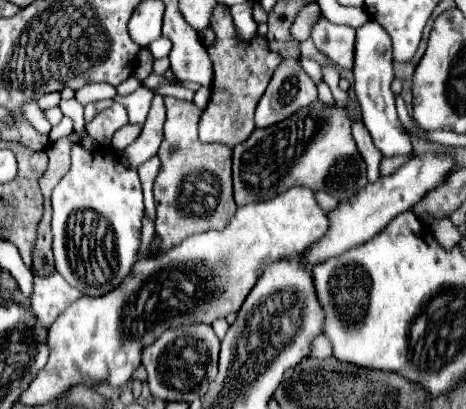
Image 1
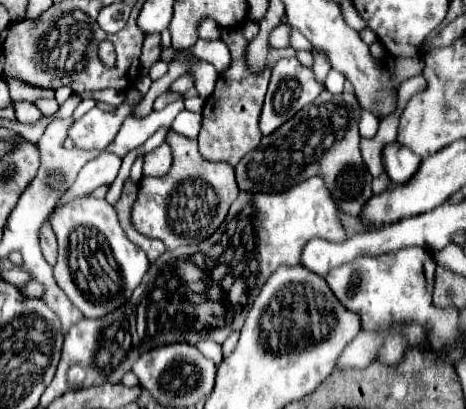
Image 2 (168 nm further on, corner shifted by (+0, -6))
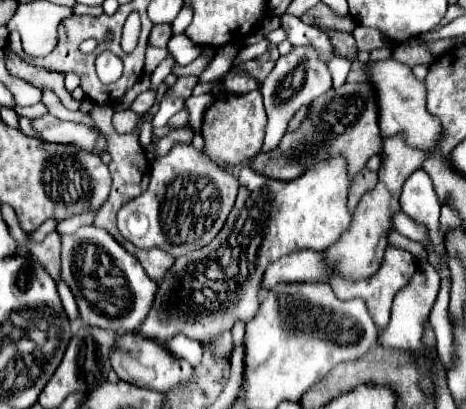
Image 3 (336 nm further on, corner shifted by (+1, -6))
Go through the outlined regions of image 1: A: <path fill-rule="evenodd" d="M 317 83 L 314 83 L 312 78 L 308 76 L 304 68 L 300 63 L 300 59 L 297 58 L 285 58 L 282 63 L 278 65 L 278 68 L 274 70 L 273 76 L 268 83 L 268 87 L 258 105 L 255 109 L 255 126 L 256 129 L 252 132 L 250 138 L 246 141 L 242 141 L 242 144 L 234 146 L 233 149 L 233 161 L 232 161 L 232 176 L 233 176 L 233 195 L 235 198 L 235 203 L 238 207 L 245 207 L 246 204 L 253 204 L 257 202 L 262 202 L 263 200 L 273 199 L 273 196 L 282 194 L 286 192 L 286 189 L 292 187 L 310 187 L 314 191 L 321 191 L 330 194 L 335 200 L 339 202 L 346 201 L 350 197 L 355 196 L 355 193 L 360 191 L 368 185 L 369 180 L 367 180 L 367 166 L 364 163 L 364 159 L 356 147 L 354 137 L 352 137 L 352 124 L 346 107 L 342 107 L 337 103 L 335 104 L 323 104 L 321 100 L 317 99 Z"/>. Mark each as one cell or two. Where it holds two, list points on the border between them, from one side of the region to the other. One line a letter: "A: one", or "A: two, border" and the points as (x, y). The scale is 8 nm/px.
A: two, border (317, 99), (298, 109), (282, 121), (266, 127), (256, 128)

